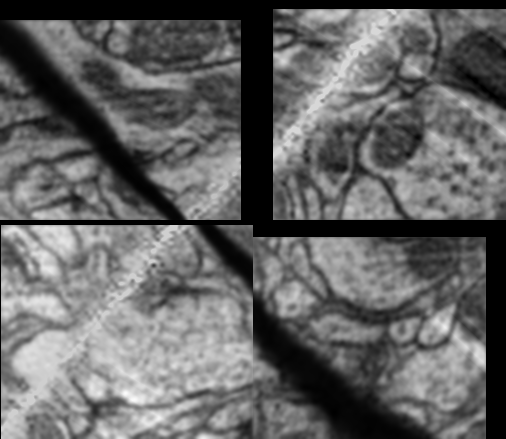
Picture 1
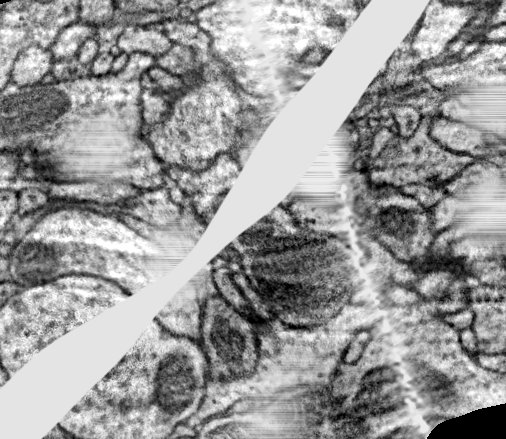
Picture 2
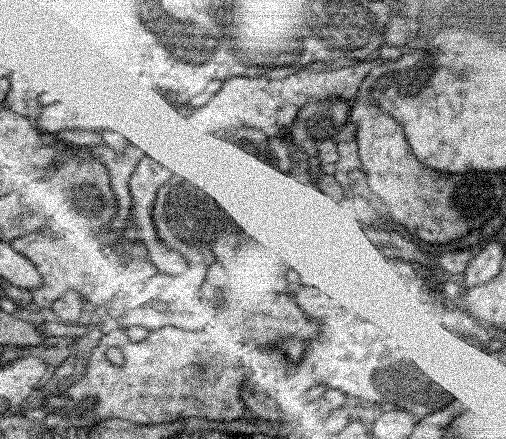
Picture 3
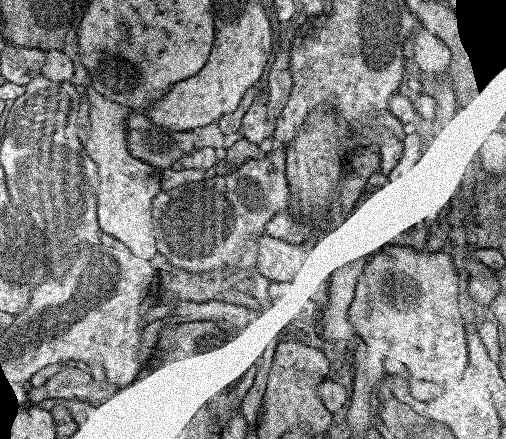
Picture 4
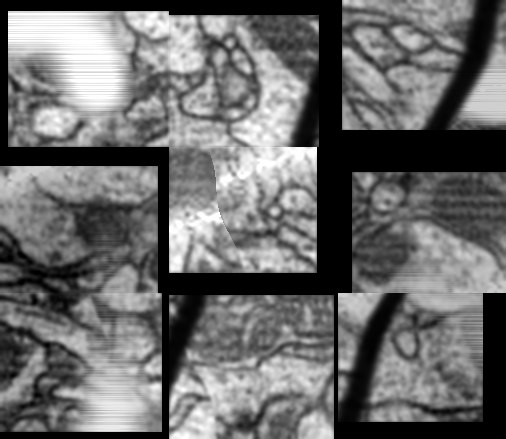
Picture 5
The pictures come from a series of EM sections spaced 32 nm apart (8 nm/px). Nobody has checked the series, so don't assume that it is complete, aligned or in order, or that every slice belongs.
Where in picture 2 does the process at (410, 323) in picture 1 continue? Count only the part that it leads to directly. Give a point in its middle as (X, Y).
(28, 199)

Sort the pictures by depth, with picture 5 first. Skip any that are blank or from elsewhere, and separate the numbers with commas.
5, 4, 3, 2, 1

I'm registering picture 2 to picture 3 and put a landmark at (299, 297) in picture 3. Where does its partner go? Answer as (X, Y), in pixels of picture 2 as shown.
(162, 172)

